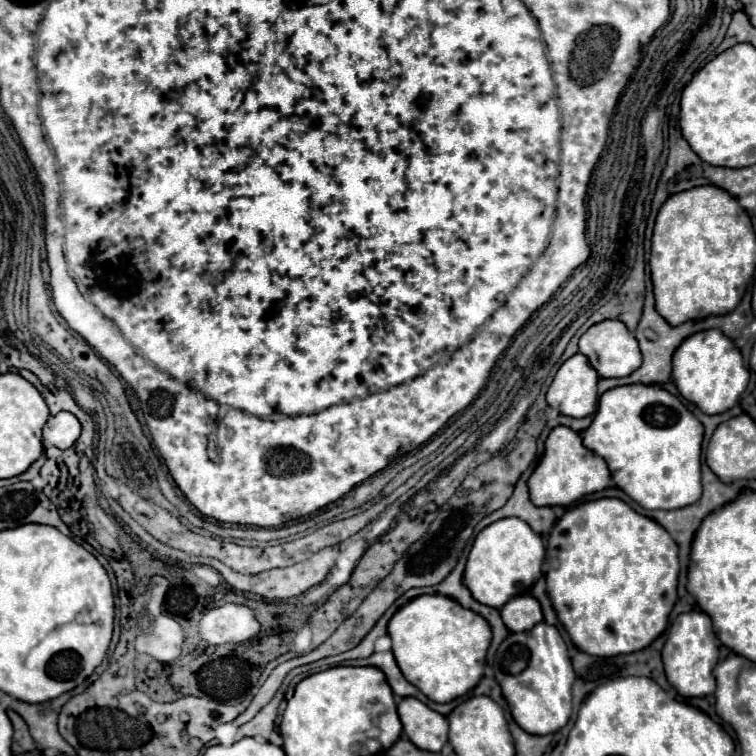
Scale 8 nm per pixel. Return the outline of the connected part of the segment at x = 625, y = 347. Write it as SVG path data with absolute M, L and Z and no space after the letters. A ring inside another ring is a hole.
M617 319L601 321L589 327L579 339L579 353L583 353L589 359L589 363L599 373L599 377L627 377L641 365L641 351L637 339Z

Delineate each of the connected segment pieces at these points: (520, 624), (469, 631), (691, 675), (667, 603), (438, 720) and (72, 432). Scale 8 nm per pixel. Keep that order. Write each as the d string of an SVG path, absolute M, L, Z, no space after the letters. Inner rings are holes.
M519 595L513 597L509 603L505 603L505 607L501 609L501 617L507 625L507 629L511 633L517 631L529 631L533 629L533 625L543 621L543 613L541 613L541 605L535 597L531 595Z
M421 595L391 617L389 637L403 677L431 701L449 703L471 691L483 677L491 629L481 615L461 609L451 597Z
M699 609L689 611L689 613L681 613L671 623L669 637L665 641L661 657L663 657L667 681L677 689L679 695L683 695L683 697L707 697L707 695L715 693L713 669L717 665L719 645L717 645L717 637L713 633L713 627L711 627L707 613L701 613Z
M595 499L595 501L585 501L579 503L575 507L571 507L553 527L553 531L549 533L549 543L547 543L547 555L545 555L545 581L547 581L547 593L551 597L551 603L557 611L559 621L563 623L563 627L567 629L571 641L589 655L595 657L615 657L615 655L623 655L623 653L635 653L641 651L645 647L649 647L667 627L667 619L669 613L677 601L677 575L679 575L679 547L677 543L671 539L671 535L653 519L647 519L639 513L635 513L625 501L621 499Z
M405 697L397 705L399 719L403 723L403 731L407 733L409 741L423 751L441 751L447 743L449 723L443 715L429 709L415 697Z
M61 411L49 417L43 427L43 441L59 449L69 449L79 435L81 435L81 423L73 413L67 413L67 411Z

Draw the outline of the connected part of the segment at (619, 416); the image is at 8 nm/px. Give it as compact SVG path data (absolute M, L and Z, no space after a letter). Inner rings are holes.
M623 385L605 391L599 397L599 409L587 431L581 433L583 445L605 459L611 477L643 509L681 509L701 497L701 441L703 425L687 407L659 385Z

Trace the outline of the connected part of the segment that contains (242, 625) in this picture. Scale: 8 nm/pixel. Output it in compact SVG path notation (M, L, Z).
M227 603L215 609L209 609L201 623L199 635L211 645L225 643L245 643L259 633L259 621L251 607L239 603Z

